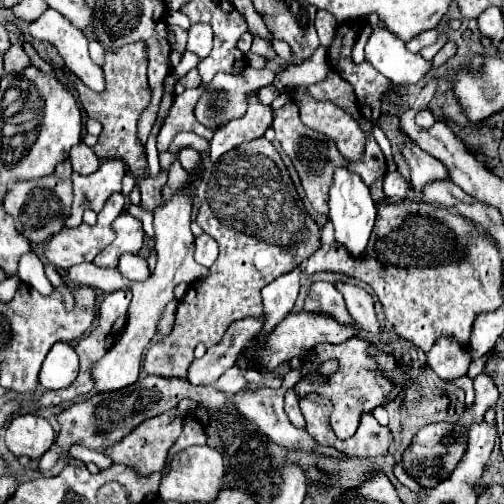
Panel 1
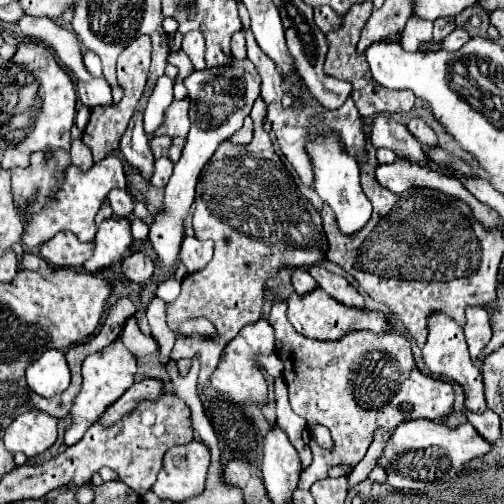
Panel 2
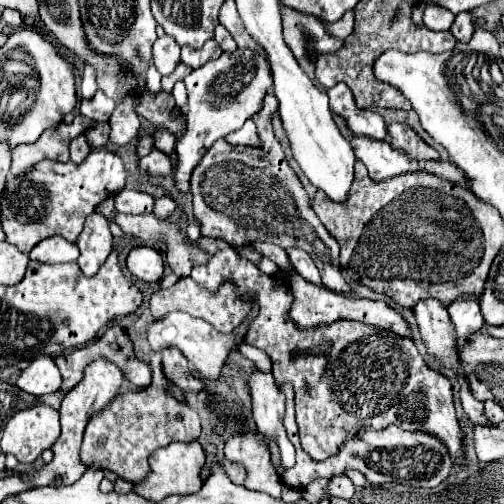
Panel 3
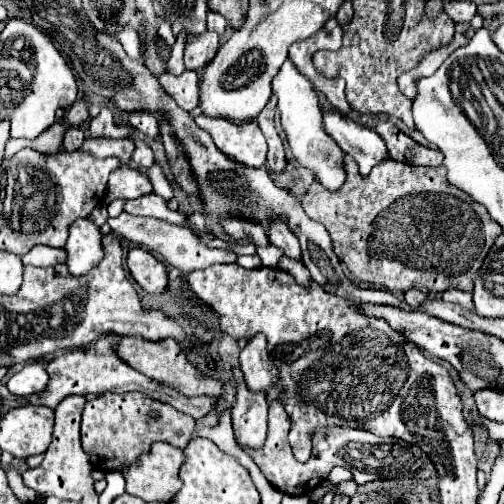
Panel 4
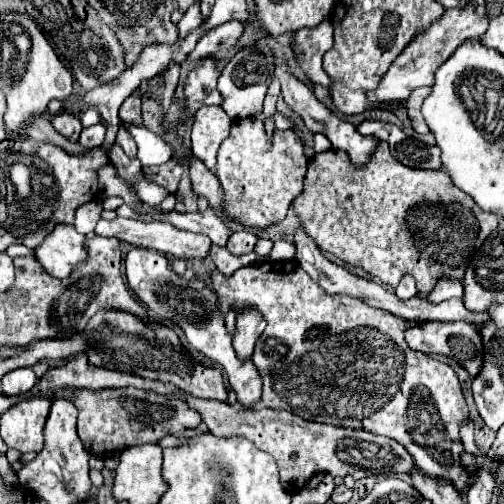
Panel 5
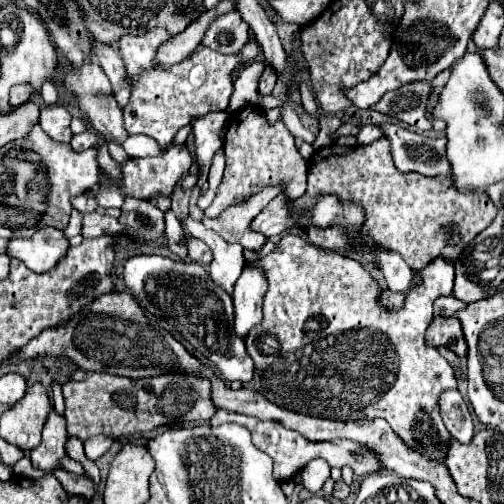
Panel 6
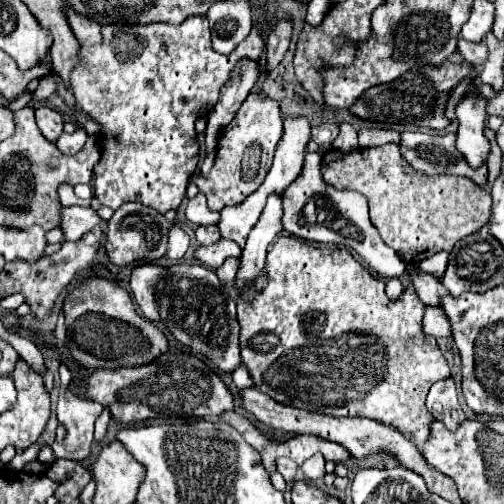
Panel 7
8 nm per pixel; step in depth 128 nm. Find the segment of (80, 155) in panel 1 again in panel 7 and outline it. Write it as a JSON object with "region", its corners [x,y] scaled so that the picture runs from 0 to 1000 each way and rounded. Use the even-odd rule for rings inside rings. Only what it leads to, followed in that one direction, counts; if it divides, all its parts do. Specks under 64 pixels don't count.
{"region":[[[75,210],[71,214],[71,246],[79,254],[79,262],[87,266],[91,278],[111,282],[115,270],[123,270],[127,262],[127,234],[115,218],[103,218],[95,210]]]}

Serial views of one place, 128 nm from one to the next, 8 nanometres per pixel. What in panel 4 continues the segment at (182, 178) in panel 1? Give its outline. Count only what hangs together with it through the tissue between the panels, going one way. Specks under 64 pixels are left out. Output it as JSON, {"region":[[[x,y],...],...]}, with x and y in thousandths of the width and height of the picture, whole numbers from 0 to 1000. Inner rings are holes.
{"region":[[[266,278],[266,286],[270,286],[270,298],[266,298],[266,306],[262,306],[262,317],[266,317],[270,325],[286,329],[286,333],[306,329],[310,313],[306,313],[302,294],[298,294],[298,290],[290,290],[290,282],[282,282],[282,278]]]}

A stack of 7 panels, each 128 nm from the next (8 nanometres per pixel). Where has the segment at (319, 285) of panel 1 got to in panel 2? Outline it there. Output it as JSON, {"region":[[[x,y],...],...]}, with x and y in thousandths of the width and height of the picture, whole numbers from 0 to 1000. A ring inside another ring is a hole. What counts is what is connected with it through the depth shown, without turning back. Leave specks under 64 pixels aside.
{"region":[[[603,532],[579,536],[579,563],[583,563],[591,587],[603,587],[603,583],[611,583],[611,579],[619,579],[619,575],[631,571],[627,556],[619,556],[619,548]]]}

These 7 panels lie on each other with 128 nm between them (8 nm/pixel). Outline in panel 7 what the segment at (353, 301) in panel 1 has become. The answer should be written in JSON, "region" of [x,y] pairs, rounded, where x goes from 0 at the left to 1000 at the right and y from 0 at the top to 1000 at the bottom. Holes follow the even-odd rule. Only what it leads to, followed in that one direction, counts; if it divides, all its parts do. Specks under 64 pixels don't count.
{"region":[[[500,183],[476,218],[468,222],[464,238],[440,258],[433,278],[433,302],[421,337],[409,349],[381,349],[381,361],[393,365],[397,381],[413,393],[413,413],[421,421],[437,421],[444,409],[476,405],[492,385],[500,385],[528,353],[532,333],[540,329],[540,313],[548,302],[548,286],[556,282],[556,270],[563,266],[556,210],[548,198],[520,198],[508,183]],[[504,298],[516,302],[516,317],[508,321],[492,306],[504,306]]]}

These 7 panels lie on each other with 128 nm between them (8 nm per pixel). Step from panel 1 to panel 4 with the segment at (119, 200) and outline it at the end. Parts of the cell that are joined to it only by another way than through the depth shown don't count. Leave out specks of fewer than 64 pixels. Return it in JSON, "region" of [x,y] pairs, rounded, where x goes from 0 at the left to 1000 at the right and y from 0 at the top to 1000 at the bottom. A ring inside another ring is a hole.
{"region":[[[306,381],[286,385],[278,393],[266,393],[266,397],[250,397],[246,417],[254,425],[266,425],[266,429],[306,429],[306,433],[329,437],[337,444],[369,448],[369,429],[361,421],[337,417],[329,409],[329,397],[321,389],[313,389],[313,385],[306,385]],[[87,484],[67,488],[56,504],[44,508],[44,520],[63,528],[103,528],[103,524],[123,524],[127,516],[131,516],[131,504],[123,492],[95,492]]]}

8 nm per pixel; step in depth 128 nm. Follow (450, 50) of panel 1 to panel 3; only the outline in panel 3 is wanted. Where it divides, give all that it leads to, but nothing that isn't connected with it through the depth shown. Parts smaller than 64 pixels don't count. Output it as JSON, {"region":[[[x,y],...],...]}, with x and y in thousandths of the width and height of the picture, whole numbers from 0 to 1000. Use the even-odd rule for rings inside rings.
{"region":[[[933,24],[905,28],[905,40],[901,40],[893,63],[901,67],[901,75],[909,83],[929,83],[937,75],[937,63],[940,63],[940,48],[937,48],[937,36],[933,36]]]}

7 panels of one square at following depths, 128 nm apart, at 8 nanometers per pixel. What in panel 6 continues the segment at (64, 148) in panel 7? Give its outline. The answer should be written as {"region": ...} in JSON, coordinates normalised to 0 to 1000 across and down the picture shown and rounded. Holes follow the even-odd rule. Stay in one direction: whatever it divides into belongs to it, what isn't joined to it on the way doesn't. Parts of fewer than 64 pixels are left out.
{"region":[[[171,258],[171,262],[163,262],[163,266],[151,266],[151,270],[143,274],[139,290],[143,290],[151,302],[167,302],[167,298],[183,294],[190,282],[194,282],[194,266],[183,262],[183,258]]]}

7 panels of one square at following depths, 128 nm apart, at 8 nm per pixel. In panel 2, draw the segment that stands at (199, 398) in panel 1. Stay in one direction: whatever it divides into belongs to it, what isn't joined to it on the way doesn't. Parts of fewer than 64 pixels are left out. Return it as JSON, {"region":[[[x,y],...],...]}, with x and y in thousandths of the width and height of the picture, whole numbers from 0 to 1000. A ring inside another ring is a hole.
{"region":[[[290,750],[282,758],[270,758],[262,770],[254,770],[254,778],[246,778],[238,794],[206,813],[206,825],[198,825],[194,841],[230,841],[230,833],[238,833],[238,825],[246,821],[254,825],[254,817],[262,817],[262,810],[270,810],[278,794],[313,794],[317,786],[325,786],[325,778],[325,758],[313,750]]]}

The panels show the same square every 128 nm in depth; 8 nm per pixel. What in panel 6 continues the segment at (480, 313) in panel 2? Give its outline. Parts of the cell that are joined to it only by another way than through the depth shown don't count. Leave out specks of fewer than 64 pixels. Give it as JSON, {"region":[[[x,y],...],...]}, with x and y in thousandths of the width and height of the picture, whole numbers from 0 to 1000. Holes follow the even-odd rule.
{"region":[[[563,468],[552,480],[552,496],[512,516],[512,524],[532,548],[532,579],[524,583],[524,635],[488,671],[492,702],[504,714],[504,770],[548,806],[607,825],[651,833],[762,829],[794,873],[817,881],[825,897],[853,913],[881,917],[881,889],[889,889],[897,861],[877,837],[869,794],[877,778],[909,766],[885,710],[877,710],[865,690],[845,687],[841,659],[857,635],[865,587],[897,587],[901,528],[877,512],[857,516],[837,540],[841,563],[813,571],[802,611],[770,619],[746,599],[758,579],[750,560],[714,520],[611,484],[595,468]]]}

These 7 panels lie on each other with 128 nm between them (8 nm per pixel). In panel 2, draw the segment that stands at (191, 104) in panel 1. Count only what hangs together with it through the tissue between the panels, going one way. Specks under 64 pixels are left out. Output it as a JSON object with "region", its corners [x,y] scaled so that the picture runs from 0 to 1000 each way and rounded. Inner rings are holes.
{"region":[[[353,198],[341,202],[341,210],[329,218],[329,238],[325,246],[306,262],[310,270],[373,270],[373,254],[377,254],[377,234],[373,234],[373,214],[377,214],[377,198]]]}

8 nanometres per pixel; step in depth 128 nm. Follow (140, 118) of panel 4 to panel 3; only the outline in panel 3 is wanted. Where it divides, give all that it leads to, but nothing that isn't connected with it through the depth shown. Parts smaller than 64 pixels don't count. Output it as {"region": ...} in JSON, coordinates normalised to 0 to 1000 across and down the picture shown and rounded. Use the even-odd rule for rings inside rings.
{"region":[[[325,258],[325,262],[306,262],[302,266],[306,278],[310,278],[310,294],[325,306],[345,306],[345,294],[349,294],[349,270],[341,270],[341,262]]]}

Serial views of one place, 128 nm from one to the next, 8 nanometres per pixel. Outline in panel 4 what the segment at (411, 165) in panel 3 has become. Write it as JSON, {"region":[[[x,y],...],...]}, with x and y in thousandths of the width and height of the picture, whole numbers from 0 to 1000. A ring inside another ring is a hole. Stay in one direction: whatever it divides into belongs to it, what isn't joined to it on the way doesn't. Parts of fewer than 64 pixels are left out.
{"region":[[[643,222],[643,250],[671,290],[710,321],[718,349],[730,349],[746,325],[774,313],[762,278],[746,258],[679,234],[671,222]]]}

